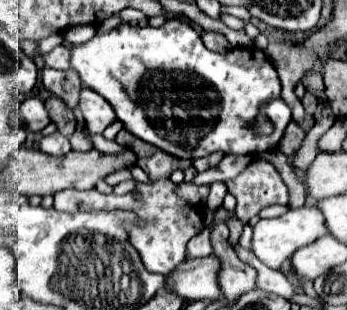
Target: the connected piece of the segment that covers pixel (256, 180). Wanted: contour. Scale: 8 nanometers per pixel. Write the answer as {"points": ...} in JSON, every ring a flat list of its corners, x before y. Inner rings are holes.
{"points":[[251,160,235,180,227,180,225,184,237,198,235,214,243,224,257,216,261,208,271,204,289,204,289,190,269,160]]}

